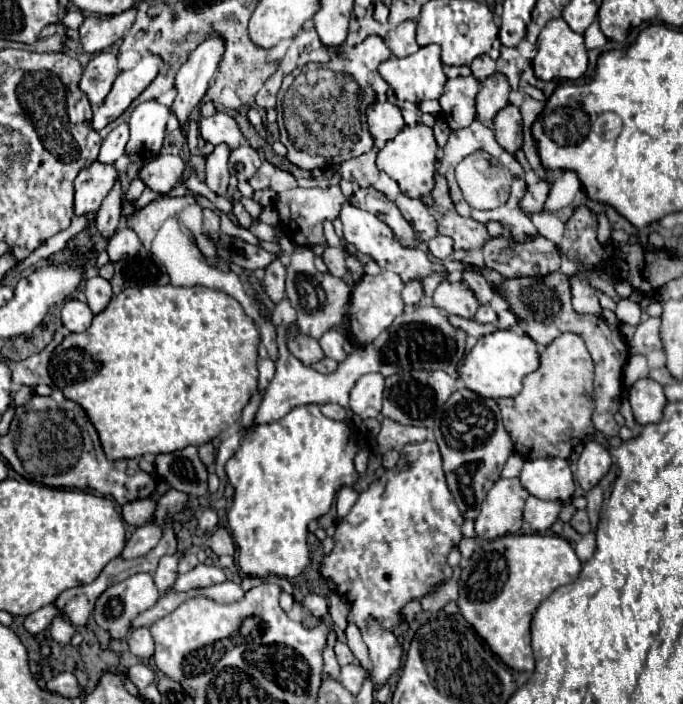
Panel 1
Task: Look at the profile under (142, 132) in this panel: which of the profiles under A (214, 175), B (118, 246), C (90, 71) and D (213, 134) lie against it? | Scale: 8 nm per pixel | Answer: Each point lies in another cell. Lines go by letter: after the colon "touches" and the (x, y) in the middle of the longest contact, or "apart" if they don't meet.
A: apart
B: apart
C: apart
D: apart

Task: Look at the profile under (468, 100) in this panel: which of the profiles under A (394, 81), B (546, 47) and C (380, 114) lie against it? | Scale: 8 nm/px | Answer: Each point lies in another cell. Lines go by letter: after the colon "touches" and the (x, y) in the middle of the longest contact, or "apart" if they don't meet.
A: touches (443, 89)
B: apart
C: apart

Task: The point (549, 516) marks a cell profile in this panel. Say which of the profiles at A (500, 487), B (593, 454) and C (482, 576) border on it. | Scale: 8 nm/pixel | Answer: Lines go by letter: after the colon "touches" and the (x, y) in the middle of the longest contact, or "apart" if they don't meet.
A: touches (523, 509)
B: apart
C: touches (541, 531)

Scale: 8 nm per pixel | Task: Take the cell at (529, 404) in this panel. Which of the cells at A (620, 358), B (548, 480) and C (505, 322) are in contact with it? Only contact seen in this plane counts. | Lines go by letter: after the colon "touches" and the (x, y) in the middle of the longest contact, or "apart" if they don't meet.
A: touches (592, 364)
B: touches (546, 457)
C: apart

